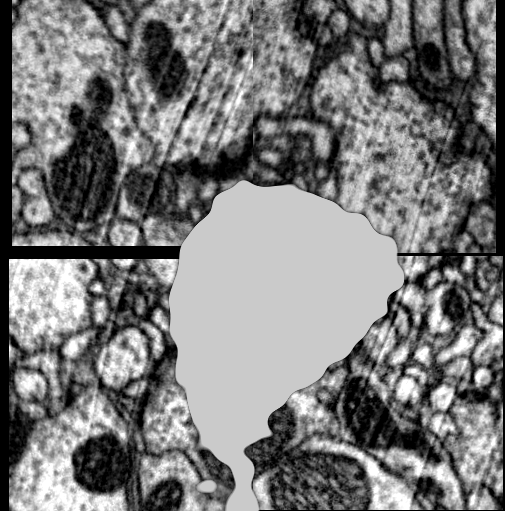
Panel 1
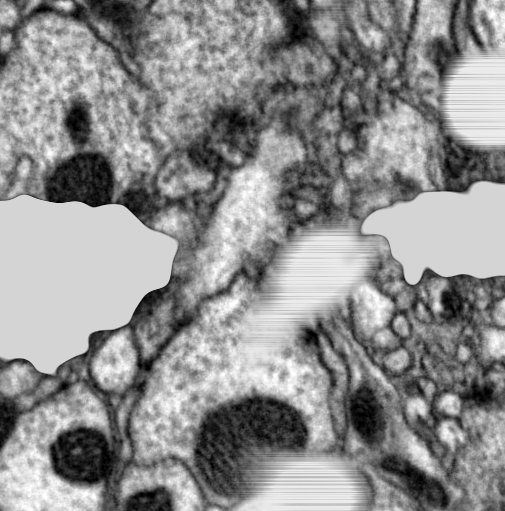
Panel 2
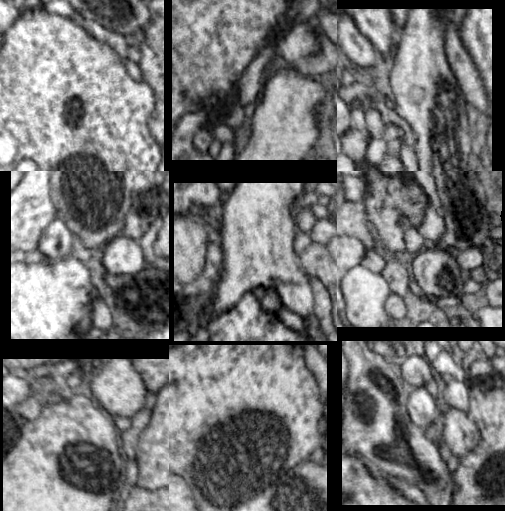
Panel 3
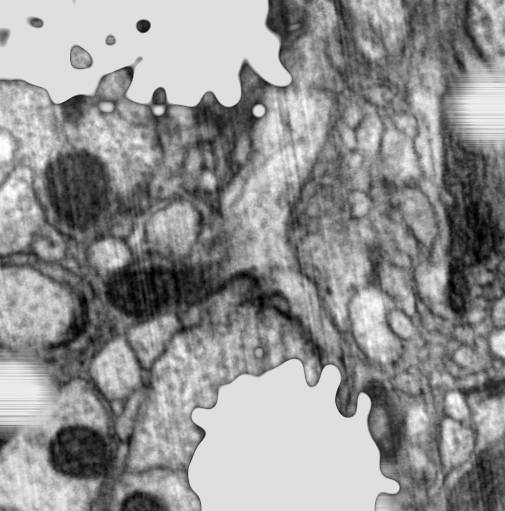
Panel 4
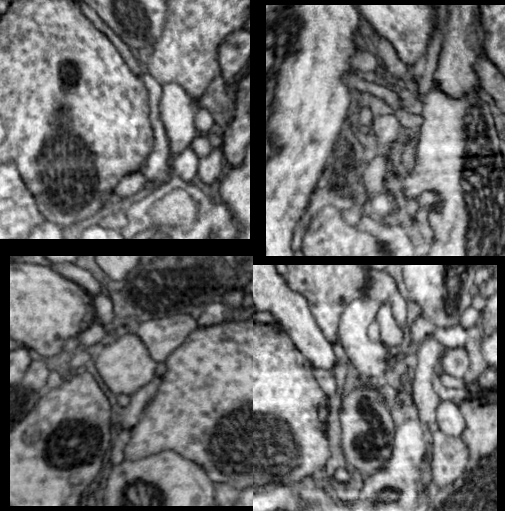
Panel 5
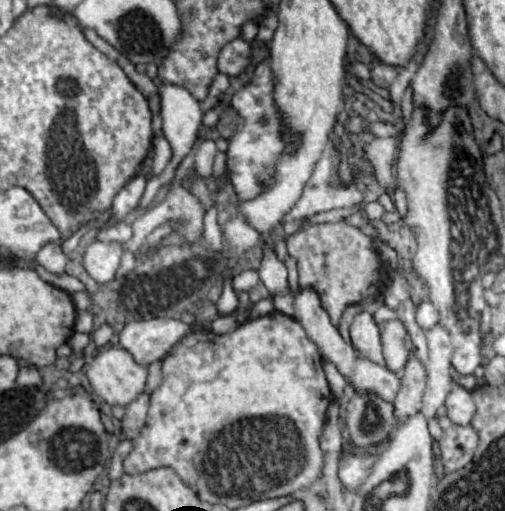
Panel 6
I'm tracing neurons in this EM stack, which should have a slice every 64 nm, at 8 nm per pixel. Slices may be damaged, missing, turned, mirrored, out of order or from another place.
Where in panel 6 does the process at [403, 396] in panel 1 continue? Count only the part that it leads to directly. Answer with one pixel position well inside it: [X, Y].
[411, 453]

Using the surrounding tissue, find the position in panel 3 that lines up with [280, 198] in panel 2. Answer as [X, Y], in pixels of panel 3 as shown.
[283, 207]

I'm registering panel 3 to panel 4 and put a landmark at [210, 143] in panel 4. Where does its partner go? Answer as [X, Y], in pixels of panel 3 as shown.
[213, 128]

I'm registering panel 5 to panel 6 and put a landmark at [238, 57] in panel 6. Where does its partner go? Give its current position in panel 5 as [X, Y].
[231, 47]

